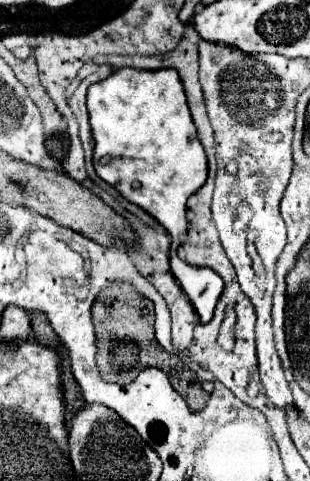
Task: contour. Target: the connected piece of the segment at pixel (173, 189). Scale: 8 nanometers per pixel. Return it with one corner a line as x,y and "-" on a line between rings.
116,69
108,79
94,83
88,87
88,111
90,111
90,125
92,125
92,137
94,137
94,169
96,173
110,185
114,185
120,195
124,195
128,201
142,207
146,213
150,213
170,235
172,235
172,249
170,249
170,265
174,277
180,281
184,293
190,297
196,313
200,315
202,323
208,323
214,315
214,307
224,291
222,277
212,271
210,267
196,267
186,261
182,261
176,255
176,249
180,245
180,235
186,233
188,221
186,221
186,201
192,193
196,193
202,183
206,181
208,167
206,167
206,155
202,149
202,143
194,139
196,127
192,127
190,109
186,103
184,87
180,81
180,75
176,69

